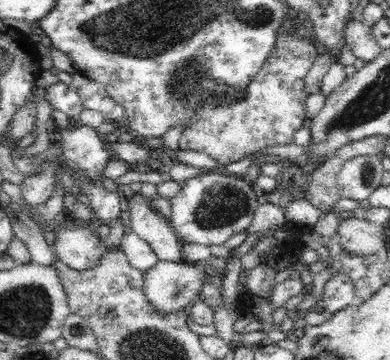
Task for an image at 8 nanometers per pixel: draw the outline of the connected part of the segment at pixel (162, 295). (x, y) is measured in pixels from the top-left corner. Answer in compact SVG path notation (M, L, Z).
M208 255L206 259L198 260L196 262L184 262L178 263L160 261L145 271L145 278L143 283L143 292L146 294L151 307L162 315L162 313L176 313L180 309L184 309L186 305L192 303L192 299L198 296L198 293L202 291L202 287L206 286L204 282L204 275L206 271L210 271L210 267L213 267L215 271L224 273L228 271L228 256L211 256Z

